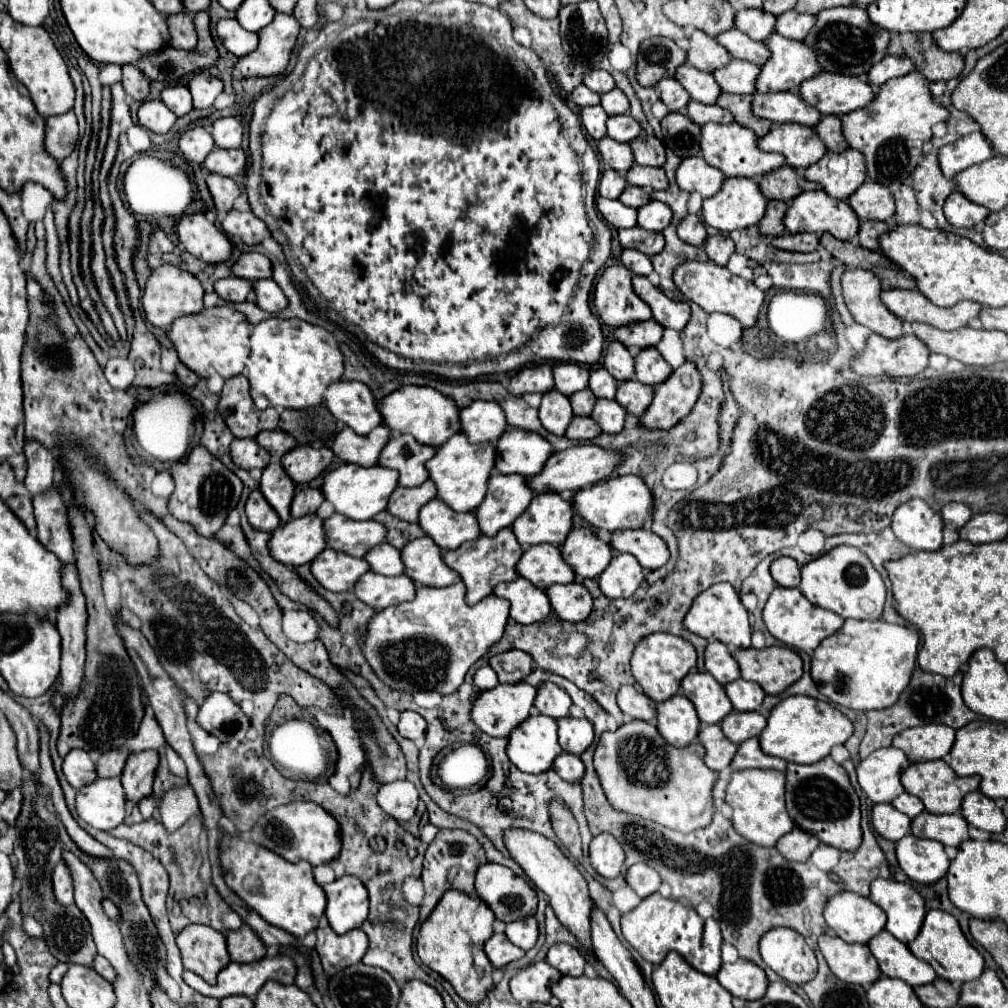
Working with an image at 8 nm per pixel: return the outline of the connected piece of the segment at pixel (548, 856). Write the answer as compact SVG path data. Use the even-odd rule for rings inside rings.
M510 827L504 831L502 841L510 853L510 857L524 869L524 873L528 875L528 879L542 891L548 895L550 905L556 913L556 917L560 919L560 923L564 923L564 927L568 931L572 931L580 943L584 943L584 947L588 951L592 951L590 947L590 911L592 911L592 899L588 895L588 885L582 877L582 873L576 869L576 865L564 857L564 853L558 849L558 845L536 833L530 829L520 829L520 827Z

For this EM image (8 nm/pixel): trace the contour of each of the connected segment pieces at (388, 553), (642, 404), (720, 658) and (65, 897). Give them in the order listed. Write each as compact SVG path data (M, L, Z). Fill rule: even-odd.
M380 543L374 549L368 551L368 555L364 555L364 559L370 565L370 571L392 577L392 575L402 575L404 565L400 559L400 551L388 543Z
M624 381L618 385L616 391L616 401L636 417L640 417L648 409L652 397L654 397L654 389L636 381Z
M710 641L708 643L704 663L706 663L706 671L724 687L724 691L726 683L740 677L738 663L730 655L728 647L724 643L720 643L720 641Z
M58 863L54 869L54 897L60 905L72 905L74 903L74 883L72 883L72 875L68 871L66 863Z

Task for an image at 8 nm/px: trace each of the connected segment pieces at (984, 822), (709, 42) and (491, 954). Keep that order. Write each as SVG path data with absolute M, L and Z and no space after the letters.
M972 791L962 801L962 817L976 829L1000 833L1006 827L1006 817L1000 807L980 791Z
M694 31L690 35L690 49L686 51L686 63L696 67L698 71L712 73L724 67L730 61L728 51L716 43L714 37L708 37L702 31Z
M494 933L486 941L484 951L486 951L486 955L494 967L504 967L504 965L524 957L524 951L520 947L516 947L512 941L508 941L504 933Z

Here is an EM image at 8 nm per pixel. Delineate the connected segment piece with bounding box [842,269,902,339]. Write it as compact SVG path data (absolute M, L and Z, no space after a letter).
M846 269L842 275L842 297L852 319L872 333L896 339L902 335L902 321L880 301L880 281L864 269Z

